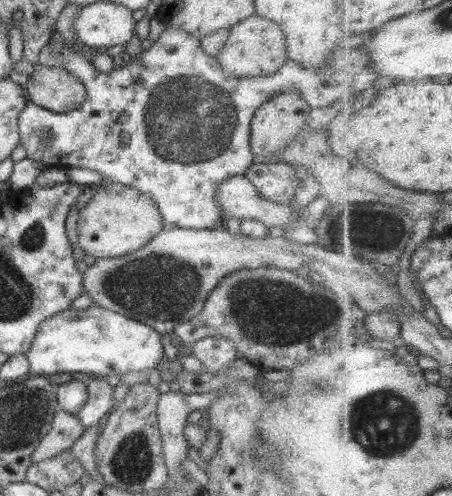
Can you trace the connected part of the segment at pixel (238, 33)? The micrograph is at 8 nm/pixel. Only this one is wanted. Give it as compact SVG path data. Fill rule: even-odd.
M256 14L230 28L230 36L218 56L223 72L234 78L256 78L276 73L288 62L286 35L271 20Z

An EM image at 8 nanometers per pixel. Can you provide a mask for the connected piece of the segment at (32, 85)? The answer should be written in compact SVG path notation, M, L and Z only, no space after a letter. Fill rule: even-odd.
M37 66L23 88L33 107L55 113L75 111L86 98L82 81L58 67Z

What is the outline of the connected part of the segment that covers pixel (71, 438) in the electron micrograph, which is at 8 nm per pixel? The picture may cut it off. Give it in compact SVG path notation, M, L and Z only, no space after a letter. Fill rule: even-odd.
M60 410L54 416L51 430L32 452L33 463L58 457L58 454L70 449L83 436L85 430L76 415Z

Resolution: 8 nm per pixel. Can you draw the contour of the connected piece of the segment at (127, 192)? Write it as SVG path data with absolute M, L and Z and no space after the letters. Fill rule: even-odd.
M104 181L93 188L94 196L80 209L77 231L80 248L96 259L130 254L146 246L146 242L150 242L158 232L166 228L160 209L150 194L143 194L138 189L109 181Z

